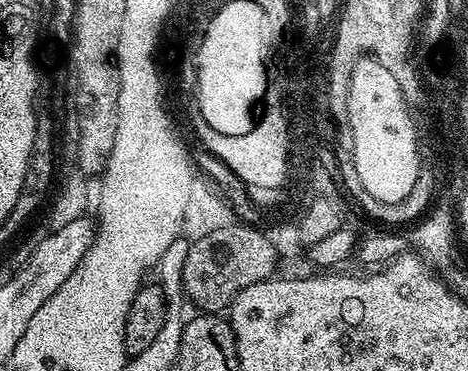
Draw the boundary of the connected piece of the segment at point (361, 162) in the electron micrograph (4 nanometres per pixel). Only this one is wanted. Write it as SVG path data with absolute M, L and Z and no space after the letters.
M377 59L361 63L357 79L349 79L347 120L354 134L355 173L359 173L363 189L375 201L398 203L415 185L415 130L408 123L409 118L409 107L398 81Z

